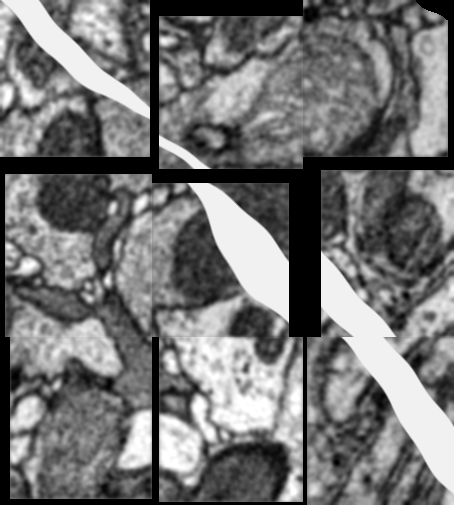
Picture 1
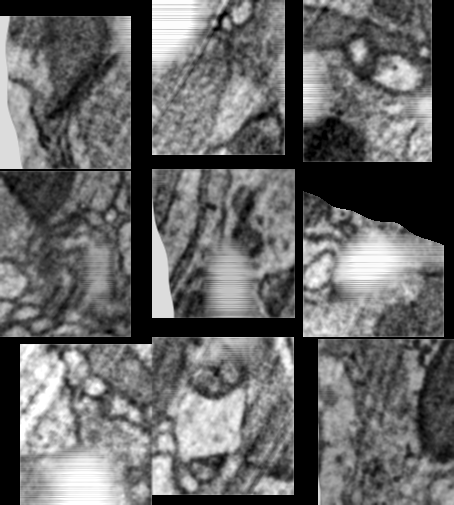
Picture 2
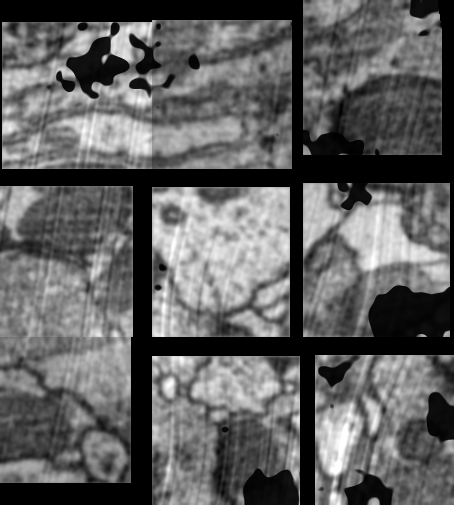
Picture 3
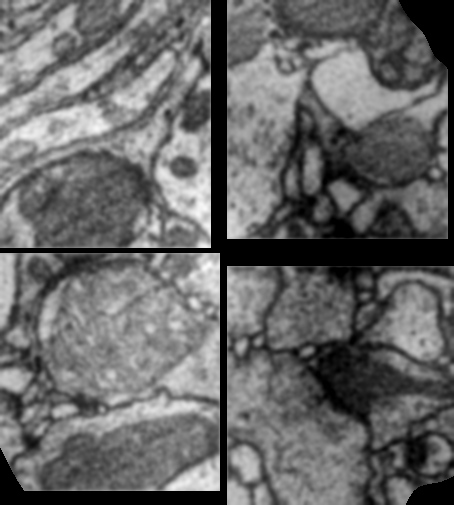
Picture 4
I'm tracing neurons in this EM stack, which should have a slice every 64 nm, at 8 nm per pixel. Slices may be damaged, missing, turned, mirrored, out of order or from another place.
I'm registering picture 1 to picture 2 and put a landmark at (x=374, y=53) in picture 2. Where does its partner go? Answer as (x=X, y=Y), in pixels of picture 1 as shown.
(x=22, y=272)

